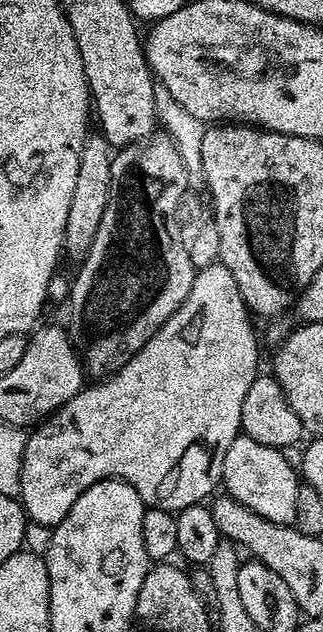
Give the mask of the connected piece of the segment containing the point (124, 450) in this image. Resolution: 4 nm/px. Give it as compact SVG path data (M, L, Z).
M222 262L214 263L207 264L204 268L202 265L196 271L193 286L185 302L181 302L181 306L172 314L169 322L165 322L165 326L158 328L153 338L149 338L149 342L145 342L145 346L141 346L141 350L136 352L133 358L129 358L129 362L125 362L121 370L117 370L112 376L92 383L95 384L92 388L90 386L80 388L76 396L69 398L69 402L65 402L56 412L51 413L28 435L27 445L23 451L23 469L19 475L17 496L18 499L23 499L23 508L31 515L30 519L34 523L48 526L61 523L65 514L73 510L73 502L77 502L77 498L81 498L81 494L85 494L89 486L102 480L123 480L137 490L137 494L143 499L147 508L160 508L176 514L182 508L204 503L216 491L214 488L220 487L225 466L225 454L229 454L229 446L233 446L233 442L241 434L239 426L241 405L245 402L245 394L249 391L249 386L253 386L255 377L260 375L261 368L259 368L259 336L255 333L254 322L256 321L253 319L253 313L243 300L237 282L233 282L233 274L229 274L229 270Z

